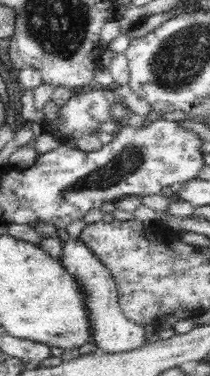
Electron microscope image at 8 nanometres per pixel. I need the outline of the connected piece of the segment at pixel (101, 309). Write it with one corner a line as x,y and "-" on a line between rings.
79,238
63,244
61,248
61,264
67,268
69,274
75,276
75,280
85,290
85,302
89,308
89,326
93,344
99,348
99,352
129,352
137,350
147,344
145,340
145,326
131,322
119,304
119,286
111,274
111,270
91,252
91,248

